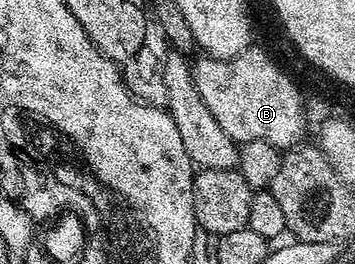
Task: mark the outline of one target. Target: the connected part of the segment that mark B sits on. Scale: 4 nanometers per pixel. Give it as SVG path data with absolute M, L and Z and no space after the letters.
M247 48L243 54L237 54L234 58L229 58L227 62L219 58L211 58L209 56L199 57L199 62L193 63L194 68L194 83L196 84L196 92L200 92L200 100L204 100L204 104L208 104L208 112L212 112L212 116L216 116L216 124L220 124L220 128L224 128L224 132L233 138L235 143L241 144L248 140L268 140L268 144L279 148L291 148L292 146L301 143L301 130L299 125L298 115L304 111L302 104L302 94L294 87L295 79L277 61L273 62L268 55L262 50L254 50L255 48Z

